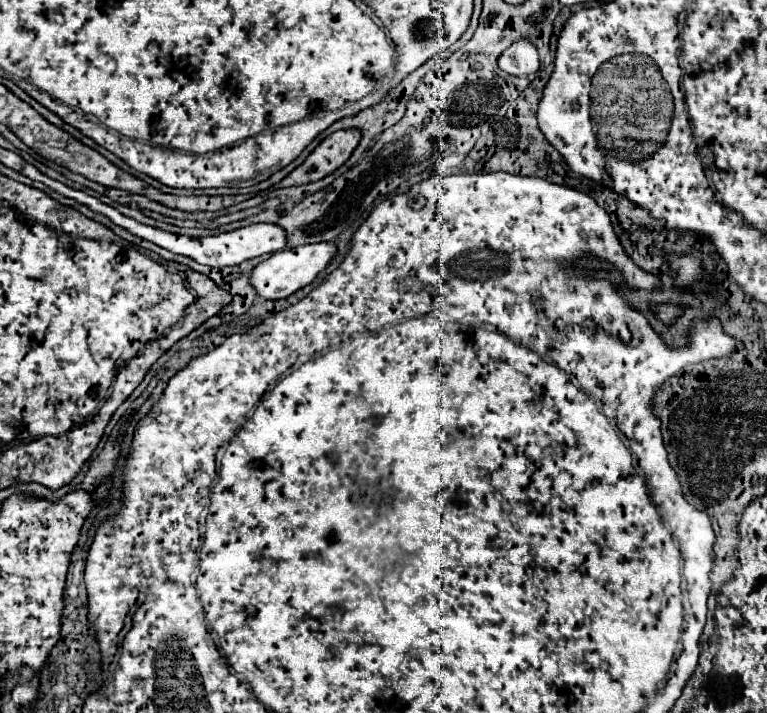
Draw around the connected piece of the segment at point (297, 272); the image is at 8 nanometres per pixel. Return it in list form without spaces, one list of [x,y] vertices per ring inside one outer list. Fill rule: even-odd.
[[[317,243],[317,245],[301,245],[297,249],[283,249],[279,253],[273,253],[267,261],[261,261],[251,271],[251,283],[257,291],[257,297],[267,301],[277,301],[293,295],[297,289],[309,285],[319,271],[323,271],[331,257],[335,255],[335,243]]]

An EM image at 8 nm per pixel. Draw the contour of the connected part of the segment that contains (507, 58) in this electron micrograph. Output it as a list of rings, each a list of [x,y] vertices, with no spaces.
[[[519,39],[515,41],[501,57],[499,57],[499,67],[509,73],[509,75],[517,75],[517,77],[525,77],[525,75],[533,75],[539,69],[539,53],[535,49],[533,43],[529,43],[527,39]]]

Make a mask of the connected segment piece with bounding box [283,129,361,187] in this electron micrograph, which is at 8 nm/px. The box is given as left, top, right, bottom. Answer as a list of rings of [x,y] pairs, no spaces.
[[[341,129],[327,135],[315,147],[315,151],[283,179],[283,187],[303,185],[327,177],[351,157],[359,141],[361,141],[361,131],[357,129]]]

